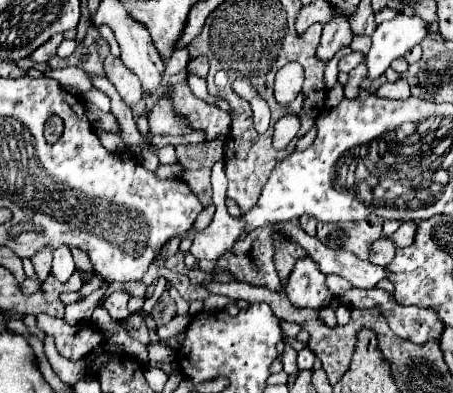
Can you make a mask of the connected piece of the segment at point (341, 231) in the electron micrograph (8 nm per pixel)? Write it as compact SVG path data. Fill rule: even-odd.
M301 215L299 225L305 233L317 237L323 245L329 249L339 251L351 251L359 259L369 257L371 245L383 235L381 225L377 221L347 221L347 223L321 223L319 219L313 219L311 215Z

